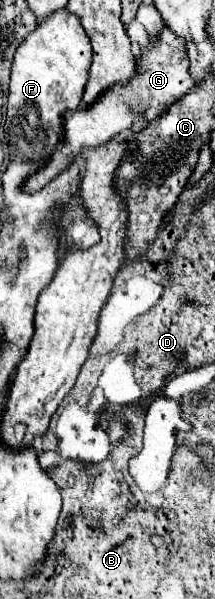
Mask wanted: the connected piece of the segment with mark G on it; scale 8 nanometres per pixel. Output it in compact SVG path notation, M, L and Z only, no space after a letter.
M165 28L161 36L149 44L147 52L143 52L143 58L137 66L137 76L125 88L113 88L113 92L109 92L109 96L105 96L105 100L101 100L101 104L97 104L93 112L85 112L83 108L79 108L77 112L69 112L69 116L65 116L67 138L63 140L61 148L57 148L49 164L25 182L25 192L35 192L49 184L49 180L61 174L61 170L65 170L73 158L79 158L83 146L105 144L109 136L117 136L117 132L129 132L133 124L133 114L145 114L147 106L159 108L161 104L171 104L173 98L185 96L185 92L193 88L195 84L193 76L189 74L189 58L185 56L185 44L181 44L181 40Z

